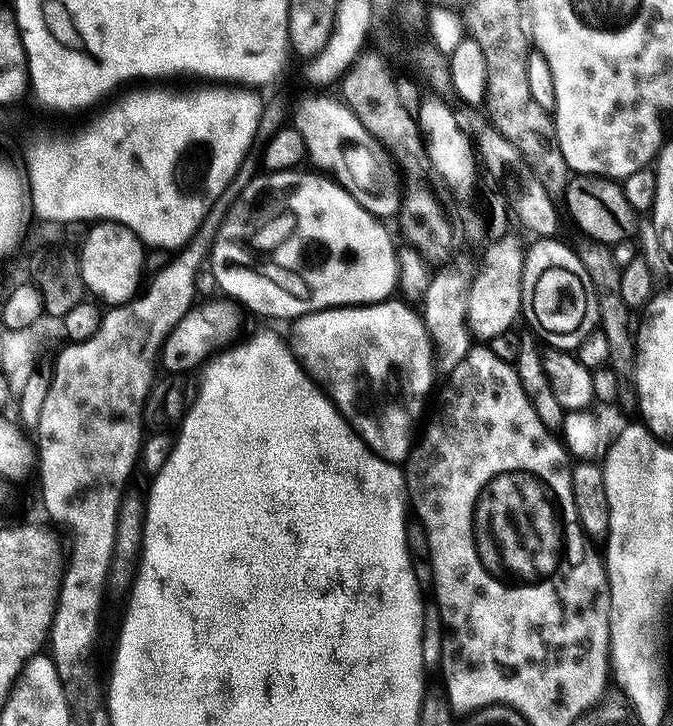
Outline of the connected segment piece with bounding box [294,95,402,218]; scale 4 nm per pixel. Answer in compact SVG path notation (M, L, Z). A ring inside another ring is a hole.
M304 96L296 104L294 124L303 131L307 159L309 161L312 159L316 163L313 165L319 171L331 176L337 184L341 184L371 216L395 217L400 211L402 199L402 176L395 160L384 149L382 142L378 142L378 138L374 138L370 130L362 126L362 122L358 122L356 115L345 106L343 100L332 96Z

